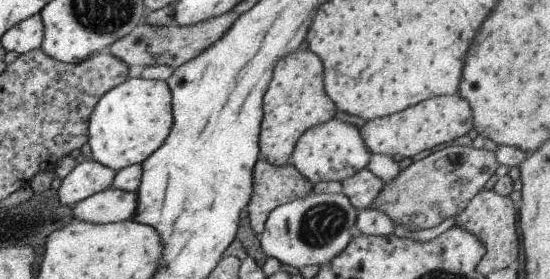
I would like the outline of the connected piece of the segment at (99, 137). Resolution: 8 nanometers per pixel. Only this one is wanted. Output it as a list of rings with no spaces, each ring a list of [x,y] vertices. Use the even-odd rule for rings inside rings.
[[[134,75],[103,94],[94,105],[87,122],[91,160],[115,171],[141,164],[164,142],[170,132],[173,120],[170,98],[171,90],[166,81]]]

